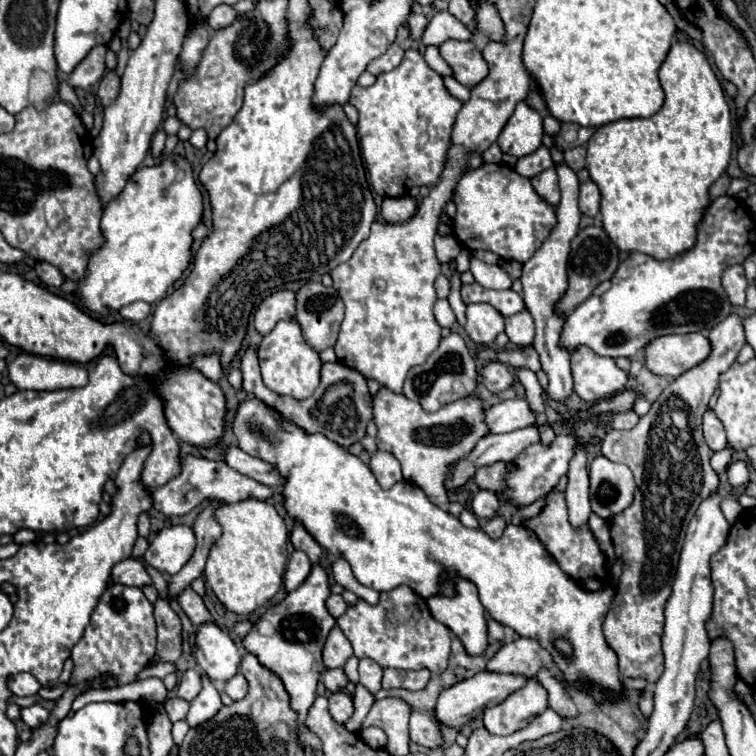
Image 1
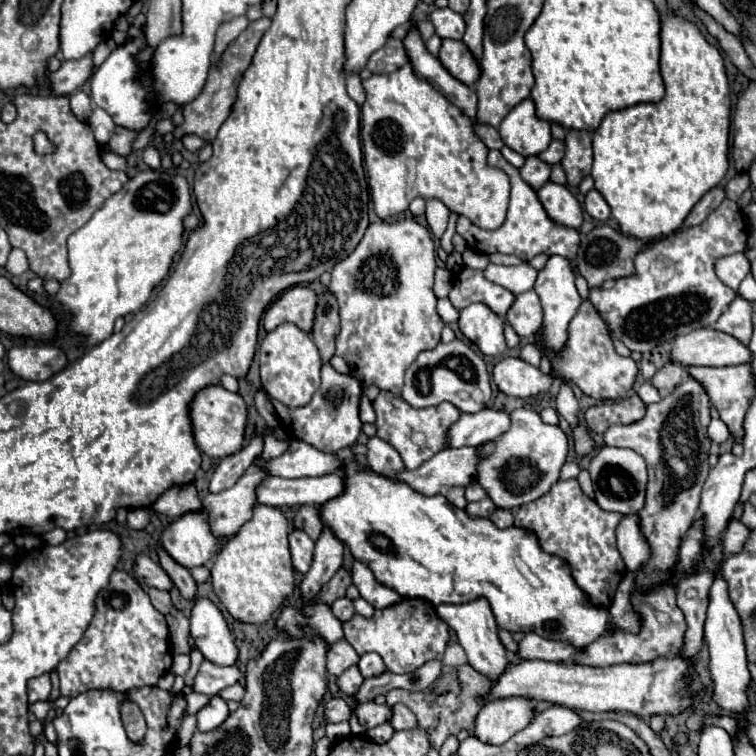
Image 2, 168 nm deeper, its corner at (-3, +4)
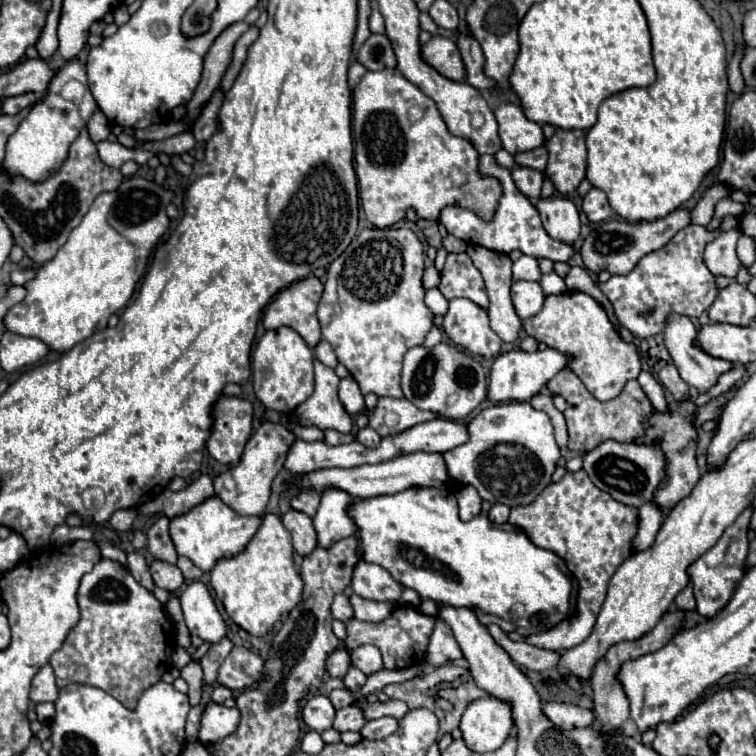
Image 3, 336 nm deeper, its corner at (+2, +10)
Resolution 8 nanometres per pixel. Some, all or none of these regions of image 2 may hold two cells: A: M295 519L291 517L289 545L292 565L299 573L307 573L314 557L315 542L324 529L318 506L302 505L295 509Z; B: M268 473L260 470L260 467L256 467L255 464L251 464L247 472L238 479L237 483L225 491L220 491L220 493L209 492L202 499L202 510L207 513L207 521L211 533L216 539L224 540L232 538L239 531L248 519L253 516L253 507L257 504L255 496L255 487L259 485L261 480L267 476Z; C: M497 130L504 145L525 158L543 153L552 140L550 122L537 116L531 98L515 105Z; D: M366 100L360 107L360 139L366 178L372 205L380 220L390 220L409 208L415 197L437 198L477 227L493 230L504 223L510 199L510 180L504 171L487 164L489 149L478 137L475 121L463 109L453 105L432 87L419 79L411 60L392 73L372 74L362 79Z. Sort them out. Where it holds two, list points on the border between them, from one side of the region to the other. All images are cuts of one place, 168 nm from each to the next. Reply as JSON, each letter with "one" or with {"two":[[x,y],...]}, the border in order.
{"A":{"two":[[292,529],[302,530],[314,542]]},"B":"one","C":"one","D":"one"}

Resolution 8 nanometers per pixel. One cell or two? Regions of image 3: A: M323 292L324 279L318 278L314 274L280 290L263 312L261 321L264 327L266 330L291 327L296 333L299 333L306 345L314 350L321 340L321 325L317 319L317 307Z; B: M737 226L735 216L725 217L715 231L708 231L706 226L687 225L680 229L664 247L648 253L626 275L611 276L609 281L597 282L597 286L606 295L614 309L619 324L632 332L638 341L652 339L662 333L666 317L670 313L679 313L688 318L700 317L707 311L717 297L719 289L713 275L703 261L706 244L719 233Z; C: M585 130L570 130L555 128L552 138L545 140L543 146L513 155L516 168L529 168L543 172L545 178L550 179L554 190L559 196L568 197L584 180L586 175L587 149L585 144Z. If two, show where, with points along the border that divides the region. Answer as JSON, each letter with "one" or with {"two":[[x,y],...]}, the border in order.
{"A":"one","B":"one","C":{"two":[[542,146],[546,149],[546,164],[543,172]]}}

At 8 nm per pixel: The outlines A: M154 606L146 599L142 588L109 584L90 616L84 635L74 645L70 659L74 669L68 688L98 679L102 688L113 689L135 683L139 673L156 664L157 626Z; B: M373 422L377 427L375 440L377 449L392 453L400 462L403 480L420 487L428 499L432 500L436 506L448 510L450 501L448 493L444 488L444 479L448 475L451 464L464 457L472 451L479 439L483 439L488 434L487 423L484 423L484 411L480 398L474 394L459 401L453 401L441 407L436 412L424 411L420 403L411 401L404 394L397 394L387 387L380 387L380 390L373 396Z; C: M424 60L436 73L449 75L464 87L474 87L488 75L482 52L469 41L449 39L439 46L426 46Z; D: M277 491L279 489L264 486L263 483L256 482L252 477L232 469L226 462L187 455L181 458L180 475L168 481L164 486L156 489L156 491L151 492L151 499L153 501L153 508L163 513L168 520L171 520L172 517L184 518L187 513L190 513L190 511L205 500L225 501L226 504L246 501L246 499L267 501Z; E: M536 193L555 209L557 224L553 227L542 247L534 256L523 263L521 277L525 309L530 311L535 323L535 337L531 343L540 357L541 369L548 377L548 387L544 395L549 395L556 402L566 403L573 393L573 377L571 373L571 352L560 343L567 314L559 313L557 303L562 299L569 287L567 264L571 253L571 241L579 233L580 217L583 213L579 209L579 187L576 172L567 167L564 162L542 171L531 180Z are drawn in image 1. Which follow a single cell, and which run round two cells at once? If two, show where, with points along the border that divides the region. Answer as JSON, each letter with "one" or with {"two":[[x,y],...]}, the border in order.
{"A":"one","B":"one","C":{"two":[[439,46],[439,54],[449,66],[451,75]]},"D":"one","E":{"two":[[555,166],[560,192],[556,209]]}}

